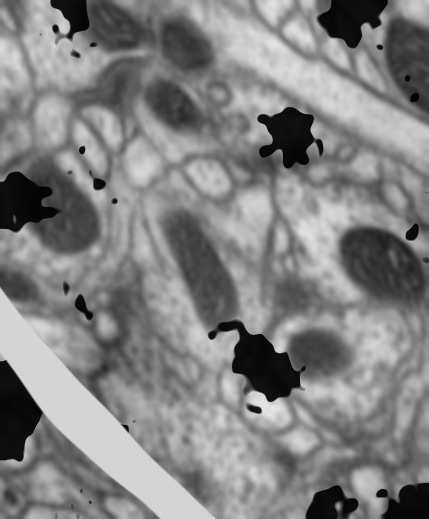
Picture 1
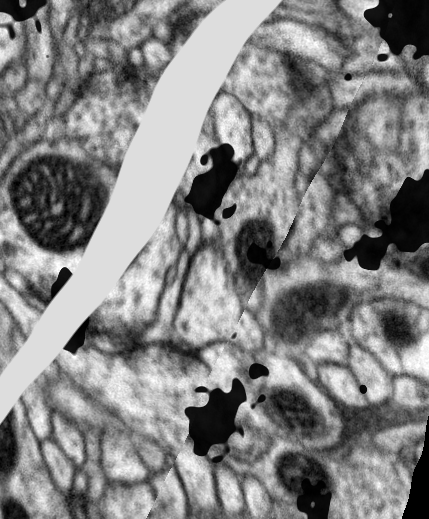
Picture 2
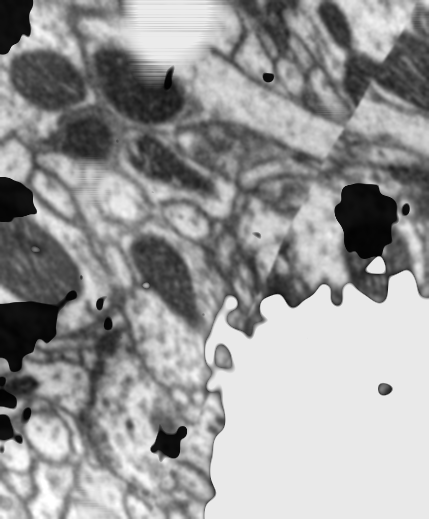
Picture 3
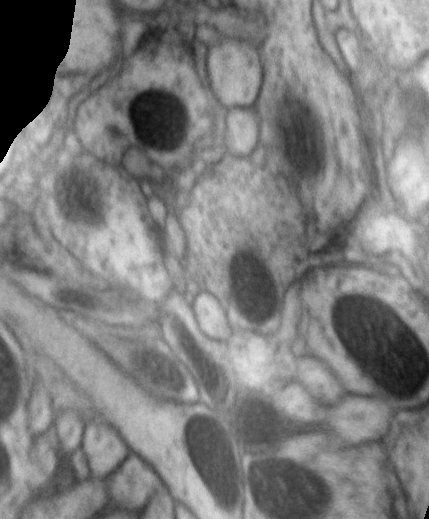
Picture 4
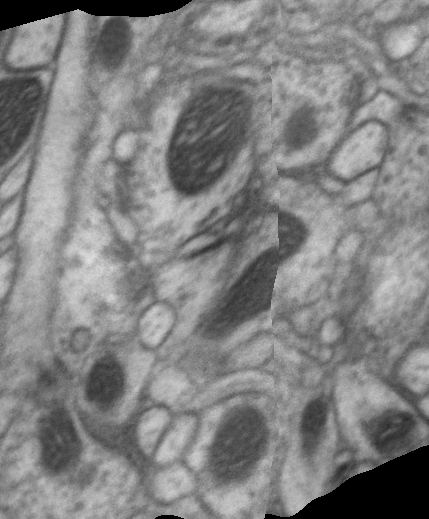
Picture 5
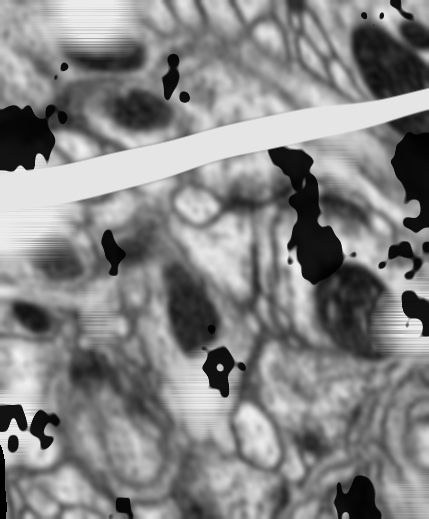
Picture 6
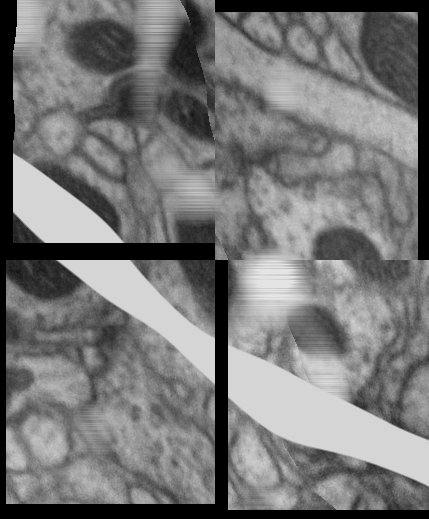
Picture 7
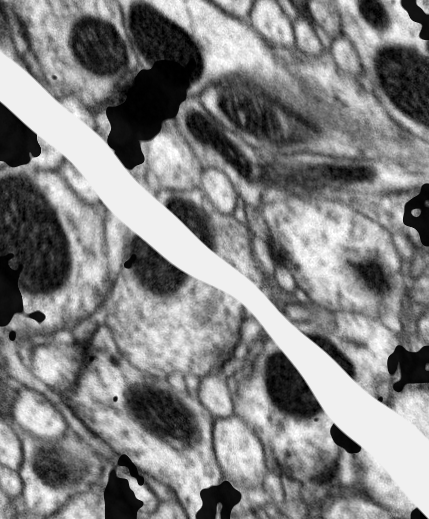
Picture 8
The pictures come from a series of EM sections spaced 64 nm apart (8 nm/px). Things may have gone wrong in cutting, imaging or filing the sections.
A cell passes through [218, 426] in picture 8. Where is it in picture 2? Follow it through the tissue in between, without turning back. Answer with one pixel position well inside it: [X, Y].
[230, 122]

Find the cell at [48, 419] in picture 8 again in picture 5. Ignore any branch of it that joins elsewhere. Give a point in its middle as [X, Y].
[424, 364]

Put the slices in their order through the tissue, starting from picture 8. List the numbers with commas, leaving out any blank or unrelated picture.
8, 4, 3, 7, 1, 5, 6, 2

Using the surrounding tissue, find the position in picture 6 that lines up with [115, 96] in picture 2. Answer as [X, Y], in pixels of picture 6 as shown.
[320, 416]

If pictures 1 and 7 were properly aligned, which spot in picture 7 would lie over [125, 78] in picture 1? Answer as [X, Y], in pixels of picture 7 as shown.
[131, 92]

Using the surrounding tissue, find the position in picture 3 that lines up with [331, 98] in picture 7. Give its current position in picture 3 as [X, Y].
[325, 131]

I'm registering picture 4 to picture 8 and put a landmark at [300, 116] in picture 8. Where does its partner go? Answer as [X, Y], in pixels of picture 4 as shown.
[105, 358]

